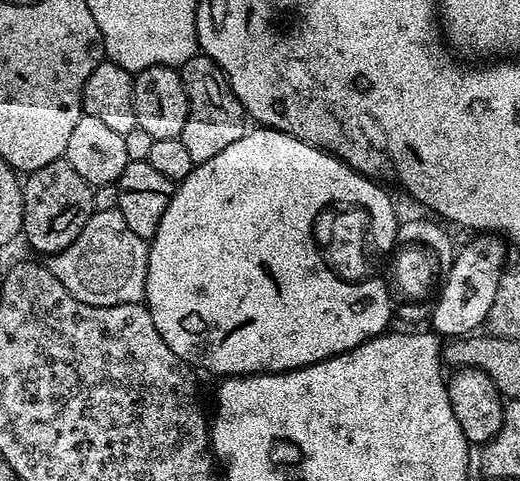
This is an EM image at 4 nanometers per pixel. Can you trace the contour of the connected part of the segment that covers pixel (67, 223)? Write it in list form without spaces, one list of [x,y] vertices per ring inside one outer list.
[[[61,158],[50,162],[50,166],[42,166],[42,170],[34,170],[23,177],[24,189],[24,230],[28,236],[28,244],[36,252],[55,254],[66,250],[78,234],[86,226],[94,211],[92,207],[93,185],[87,184],[70,166],[67,160]]]

